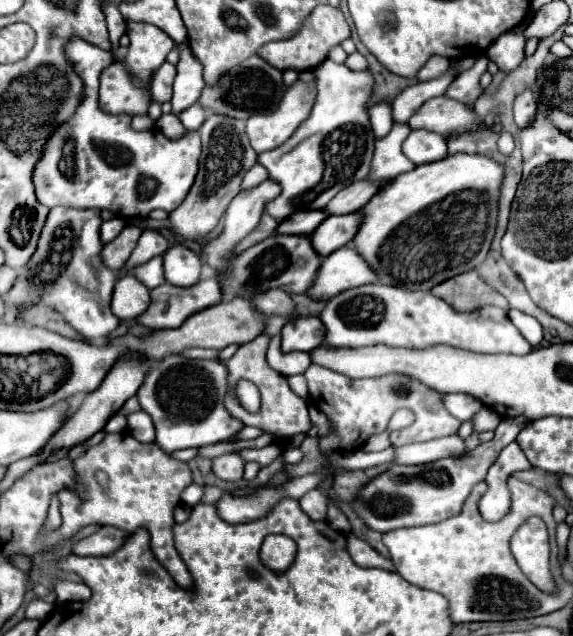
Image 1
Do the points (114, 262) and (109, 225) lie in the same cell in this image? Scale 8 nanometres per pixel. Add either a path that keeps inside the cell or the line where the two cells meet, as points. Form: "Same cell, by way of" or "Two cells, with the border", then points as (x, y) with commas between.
Two cells, with the border (105, 245), (115, 240), (116, 236), (129, 224)

